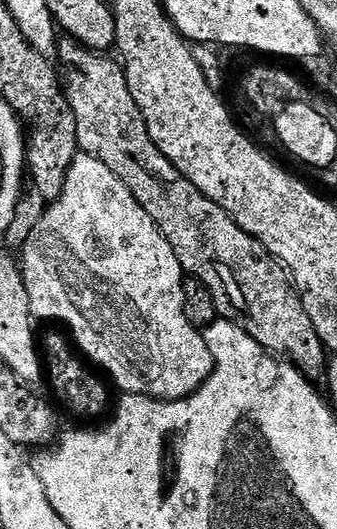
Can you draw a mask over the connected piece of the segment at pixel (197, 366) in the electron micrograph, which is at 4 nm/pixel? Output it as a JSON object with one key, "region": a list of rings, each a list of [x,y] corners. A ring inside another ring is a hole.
{"region":[[[77,153],[68,170],[66,185],[56,200],[48,205],[47,211],[42,213],[42,221],[34,225],[34,233],[24,242],[22,248],[22,270],[26,281],[26,293],[30,293],[32,313],[37,320],[61,319],[66,326],[72,327],[72,335],[76,343],[97,363],[105,367],[116,378],[120,391],[129,395],[148,395],[154,399],[176,400],[184,399],[204,384],[211,377],[214,370],[214,360],[210,349],[206,345],[203,334],[190,325],[184,308],[184,281],[186,272],[178,261],[170,241],[158,229],[156,222],[146,213],[146,209],[130,193],[130,189],[116,174],[95,155]]]}

